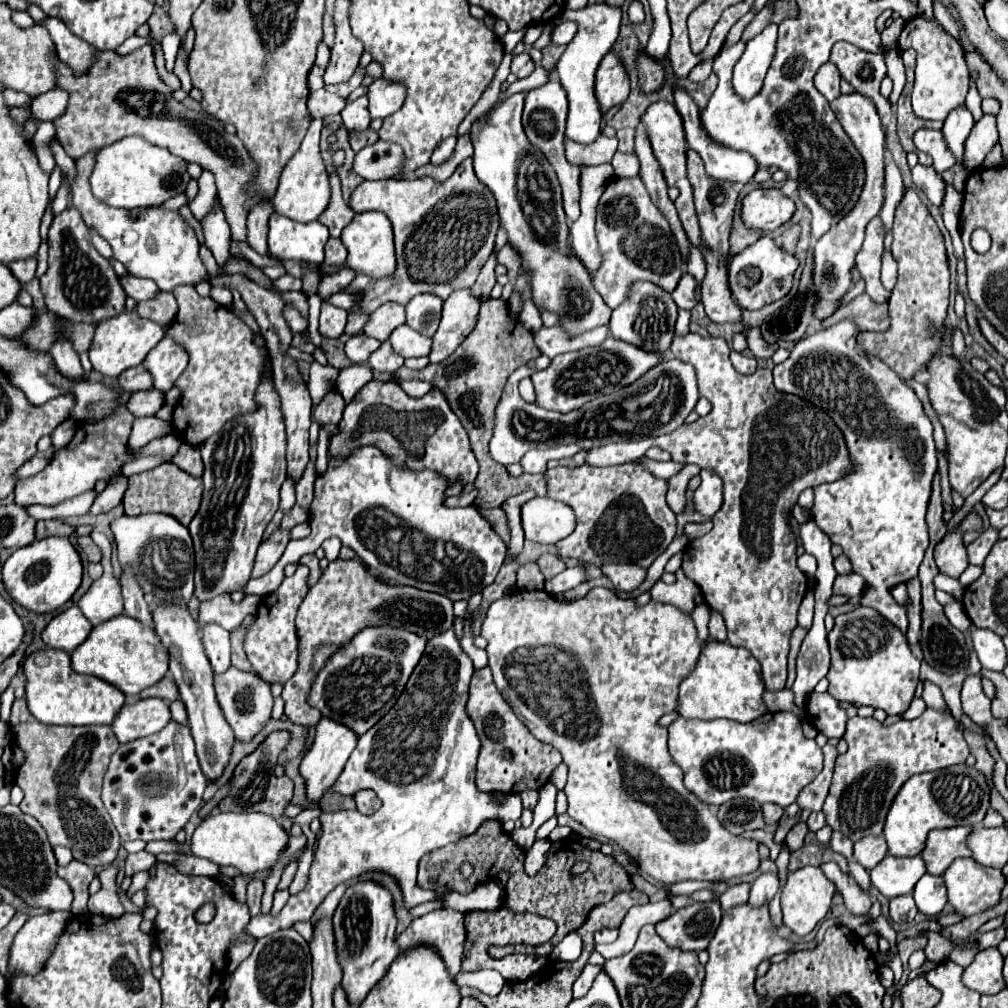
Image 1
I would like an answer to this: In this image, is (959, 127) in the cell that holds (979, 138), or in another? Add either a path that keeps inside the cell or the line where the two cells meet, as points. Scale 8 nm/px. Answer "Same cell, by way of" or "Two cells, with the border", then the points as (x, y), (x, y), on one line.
Two cells, with the border (962, 166), (962, 157), (964, 152), (965, 140), (967, 140), (967, 138), (969, 137), (969, 134), (971, 133), (974, 124)

